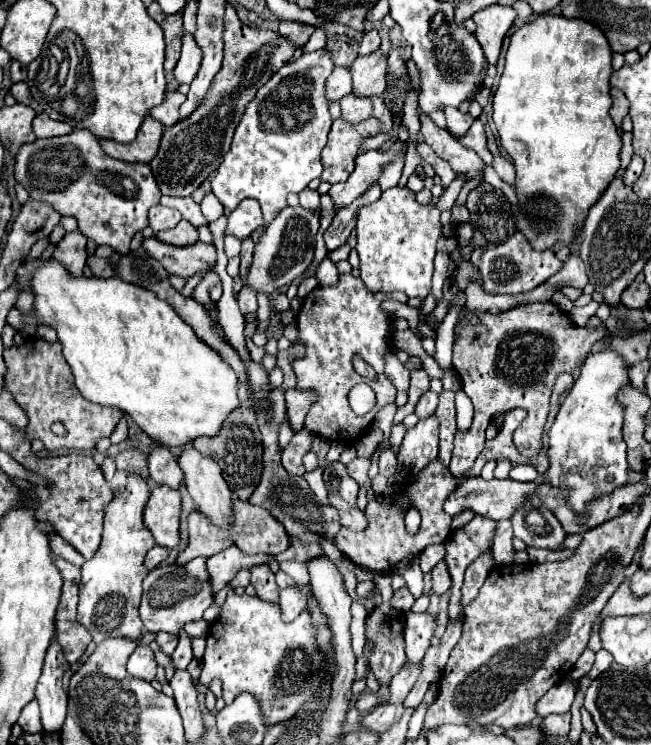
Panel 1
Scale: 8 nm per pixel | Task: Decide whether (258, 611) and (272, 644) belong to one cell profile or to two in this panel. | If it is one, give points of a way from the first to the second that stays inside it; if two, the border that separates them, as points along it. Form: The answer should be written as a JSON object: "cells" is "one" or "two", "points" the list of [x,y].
{"cells":"one","points":[[262,630]]}

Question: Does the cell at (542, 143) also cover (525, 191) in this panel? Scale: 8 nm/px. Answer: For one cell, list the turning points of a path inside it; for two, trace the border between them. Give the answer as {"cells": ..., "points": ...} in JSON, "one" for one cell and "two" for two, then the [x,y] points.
{"cells":"one","points":[[543,169]]}

